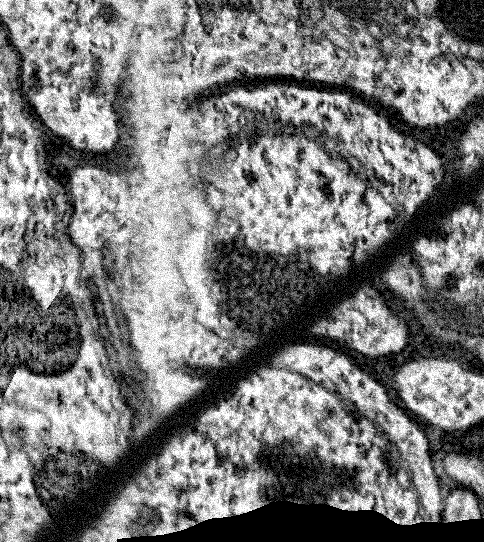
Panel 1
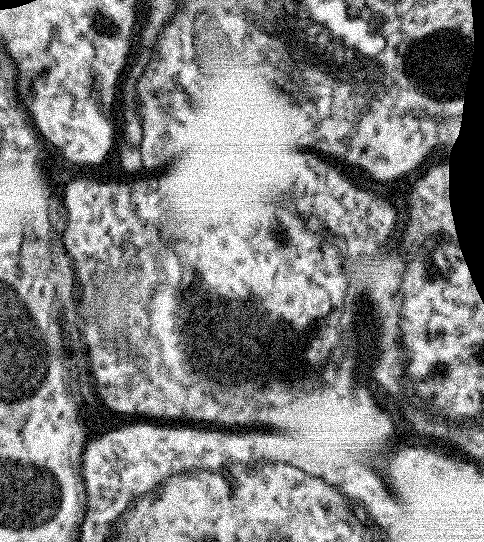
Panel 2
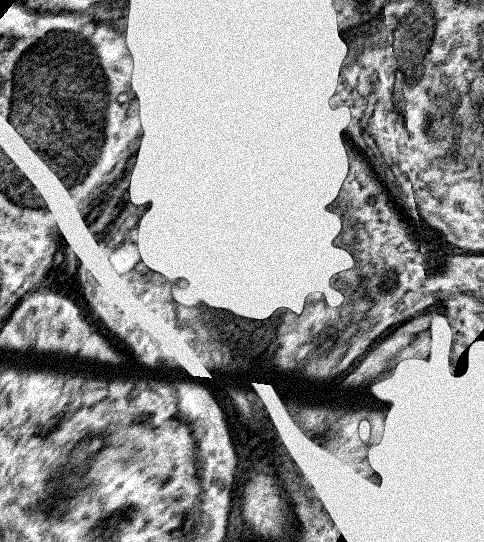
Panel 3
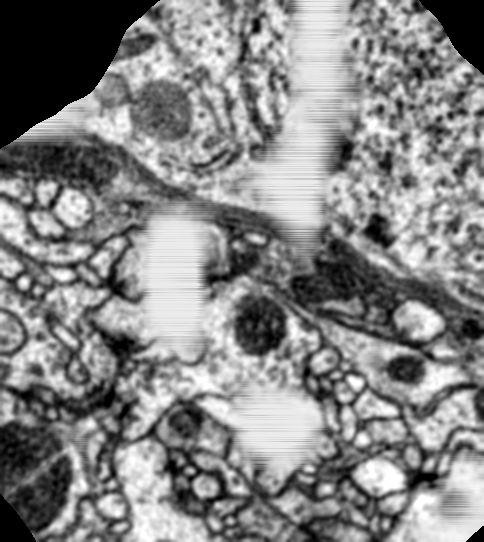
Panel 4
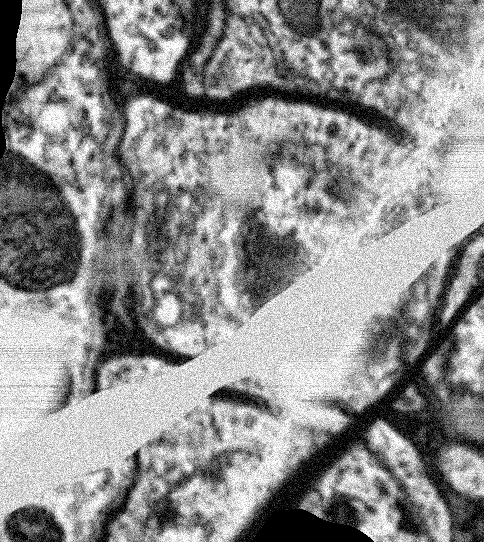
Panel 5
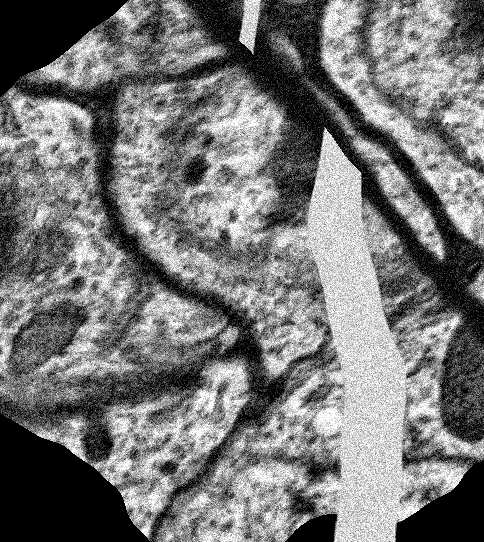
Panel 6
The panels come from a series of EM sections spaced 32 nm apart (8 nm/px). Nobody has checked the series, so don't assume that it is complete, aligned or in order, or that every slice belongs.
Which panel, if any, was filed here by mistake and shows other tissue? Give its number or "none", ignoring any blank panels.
4

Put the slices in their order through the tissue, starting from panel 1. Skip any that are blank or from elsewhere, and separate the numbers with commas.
1, 2, 6, 5, 3

